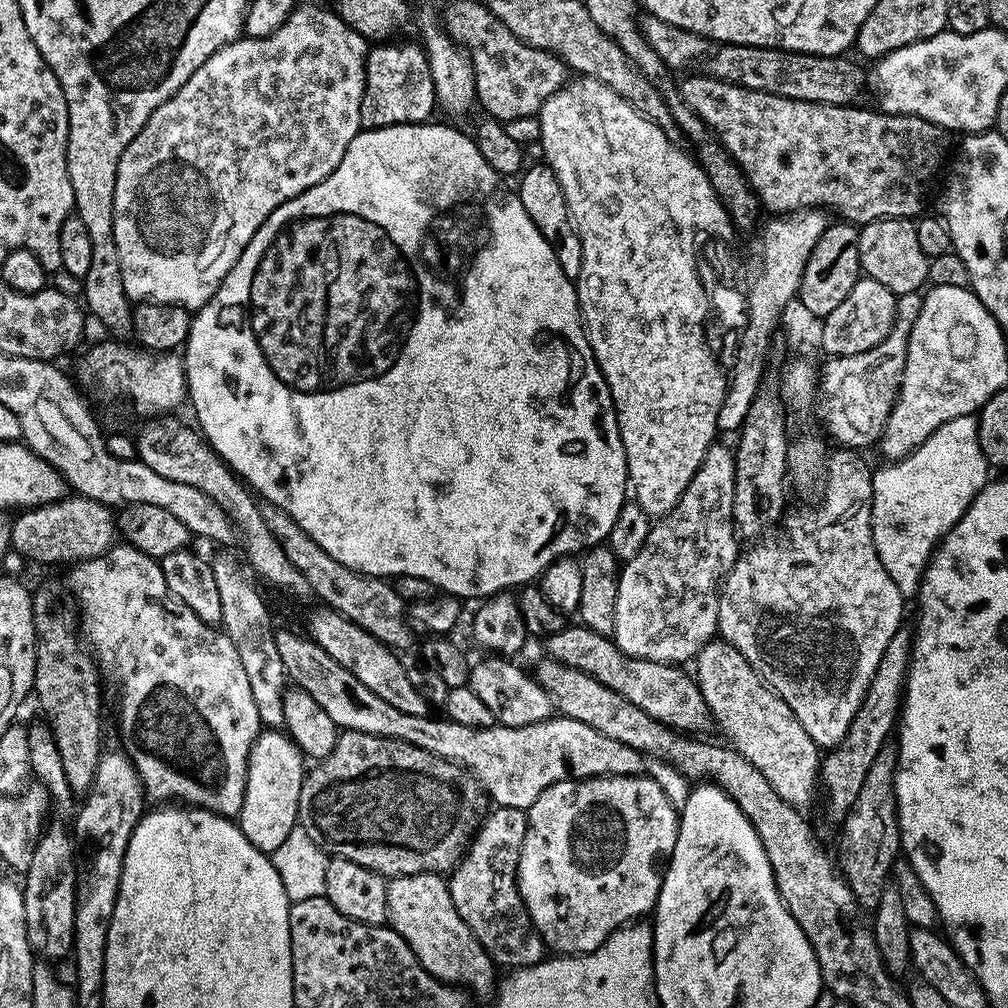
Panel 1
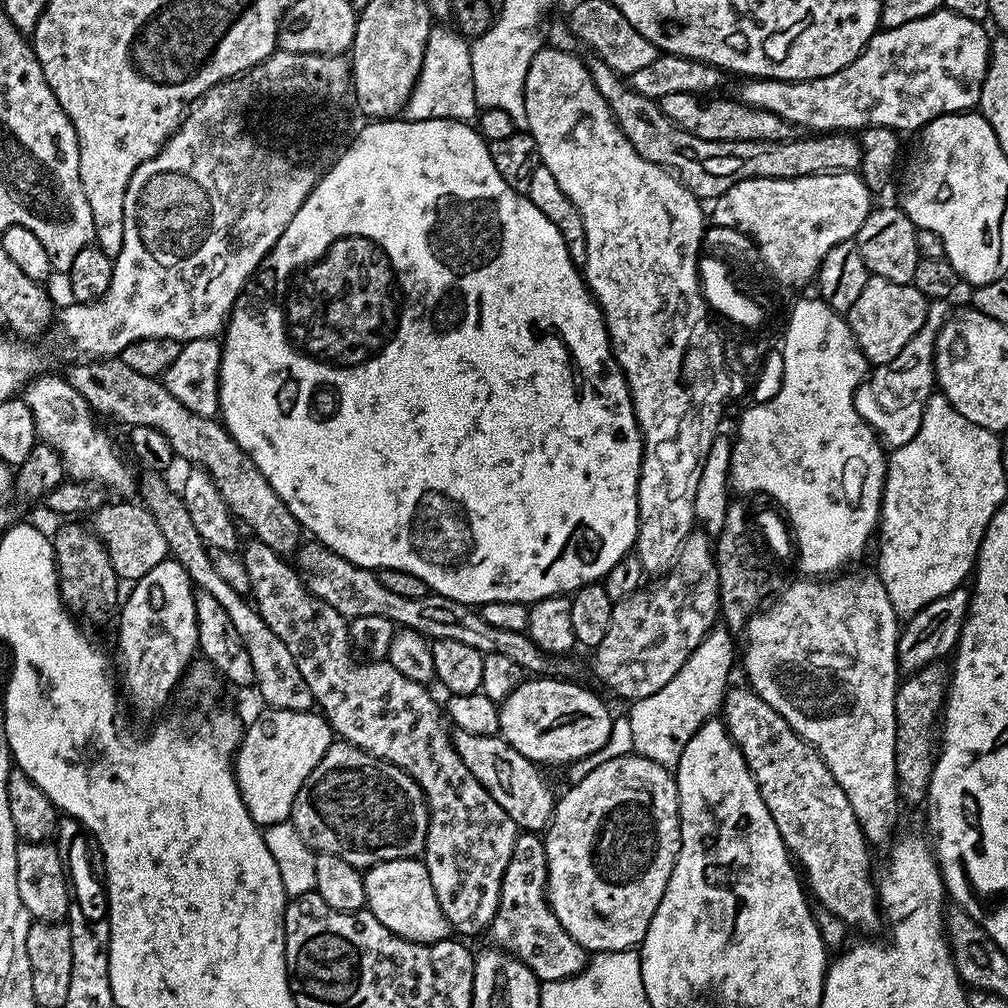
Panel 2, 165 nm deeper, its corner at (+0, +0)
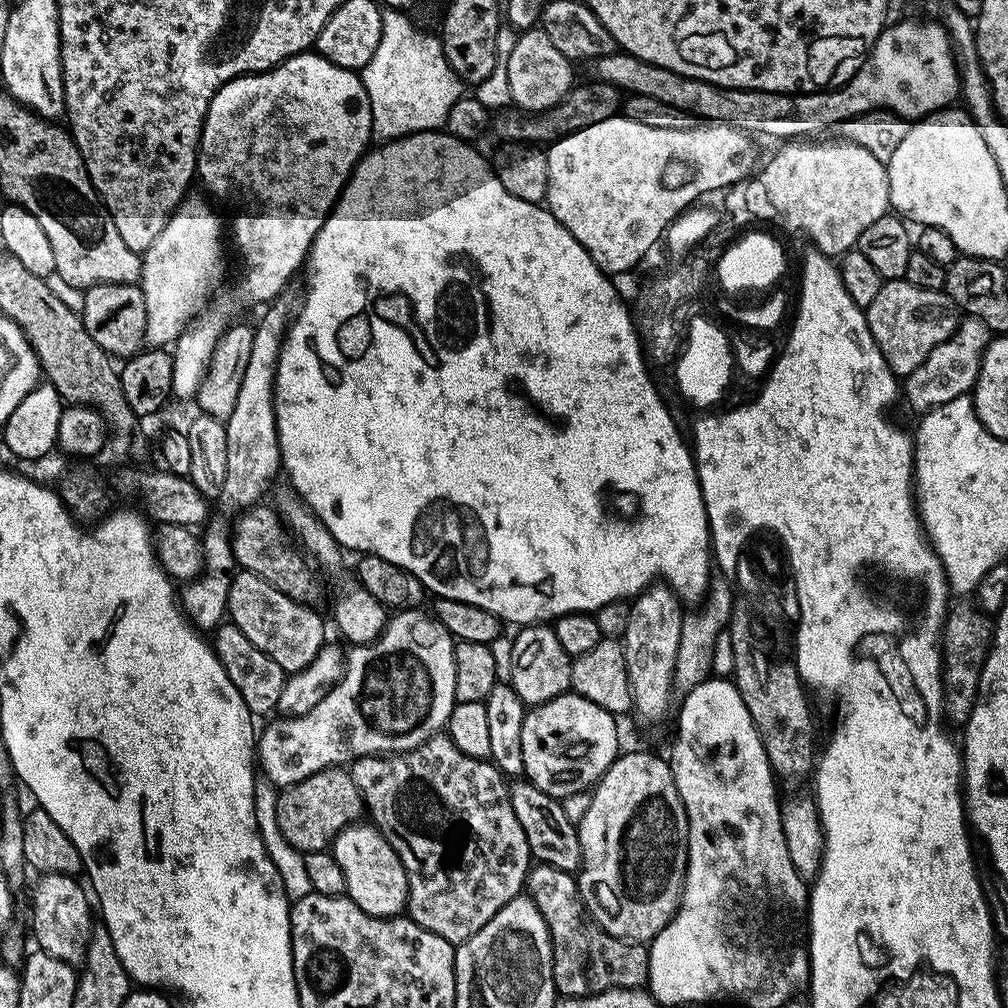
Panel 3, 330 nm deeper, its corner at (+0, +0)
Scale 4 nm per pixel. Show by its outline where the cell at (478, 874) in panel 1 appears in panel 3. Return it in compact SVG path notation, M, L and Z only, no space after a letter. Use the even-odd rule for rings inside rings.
M539 862L529 867L526 877L526 888L533 900L540 908L542 918L546 918L546 926L550 930L552 939L552 957L554 958L554 982L556 991L561 997L593 996L611 988L638 988L643 989L648 982L648 949L643 943L623 940L612 936L594 918L588 914L587 908L577 907L576 920L572 917L572 896L567 888L575 889L578 880L573 873L563 872L549 864Z

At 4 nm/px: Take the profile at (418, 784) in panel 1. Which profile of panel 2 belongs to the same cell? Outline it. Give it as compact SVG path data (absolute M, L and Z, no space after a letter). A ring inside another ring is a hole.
M337 739L310 770L294 798L290 823L312 851L334 854L367 870L391 860L410 860L424 851L428 837L428 799L406 770Z

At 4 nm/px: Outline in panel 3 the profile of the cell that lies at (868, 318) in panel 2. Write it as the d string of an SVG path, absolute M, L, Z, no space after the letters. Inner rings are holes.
M906 279L884 280L874 302L866 309L866 315L868 332L874 338L877 350L884 355L884 363L889 364L900 378L918 370L930 350L946 342L961 322L956 303L945 292L918 290L918 286L910 286Z

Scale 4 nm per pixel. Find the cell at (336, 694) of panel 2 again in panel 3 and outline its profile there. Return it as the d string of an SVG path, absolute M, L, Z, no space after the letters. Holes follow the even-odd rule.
M441 734L432 736L425 744L409 752L398 752L390 756L359 757L351 761L350 771L352 781L356 783L360 796L364 799L366 812L371 823L380 829L380 833L390 842L390 846L394 846L402 866L406 870L406 878L408 879L406 912L418 926L422 926L459 946L472 937L475 932L482 930L482 926L486 926L486 922L490 922L490 918L494 918L494 914L498 914L498 910L502 910L502 906L506 906L515 896L519 896L525 891L526 877L530 867L530 853L526 834L522 830L522 822L518 822L518 814L514 814L514 806L506 777L492 763L491 759L470 758L470 754L464 754L462 750L458 750L458 746L454 746L454 742L448 735Z

